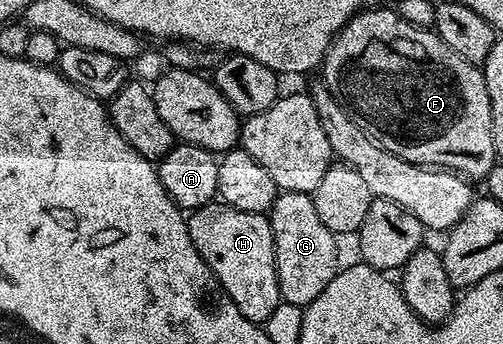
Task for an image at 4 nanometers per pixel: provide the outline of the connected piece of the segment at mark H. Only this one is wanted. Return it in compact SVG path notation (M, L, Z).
M222 201L207 202L187 215L190 240L202 260L214 272L220 286L246 316L246 320L263 324L282 301L278 272L274 260L274 232L268 214L242 212Z

